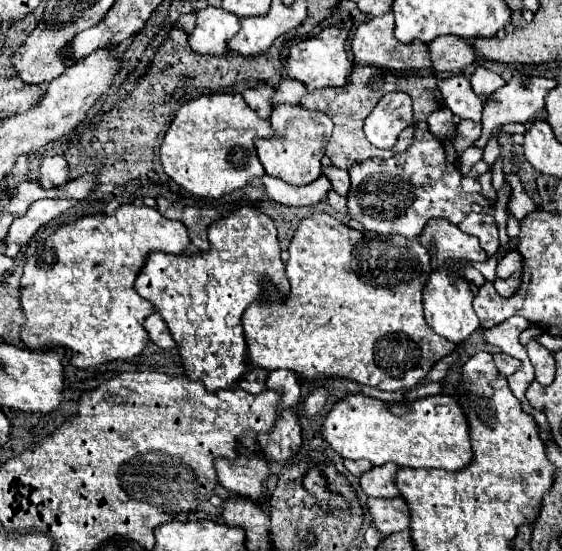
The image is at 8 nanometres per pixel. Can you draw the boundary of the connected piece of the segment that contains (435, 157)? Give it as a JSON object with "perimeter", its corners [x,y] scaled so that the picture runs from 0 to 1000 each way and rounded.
{"perimeter":[[[820,220],[813,227],[813,245],[806,252],[778,252],[763,241],[760,223],[746,223],[738,238],[738,252],[731,267],[710,281],[692,289],[660,285],[642,292],[621,307],[625,347],[617,358],[621,390],[646,405],[649,419],[667,423],[706,423],[724,434],[738,434],[749,426],[753,412],[770,394],[792,394],[810,405],[820,419],[845,426],[856,448],[874,466],[888,456],[884,405],[877,394],[859,394],[838,387],[838,368],[852,368],[859,376],[870,372],[867,361],[852,354],[831,354],[820,347],[820,314],[813,307],[813,285],[842,263],[856,245],[856,223]]]}

